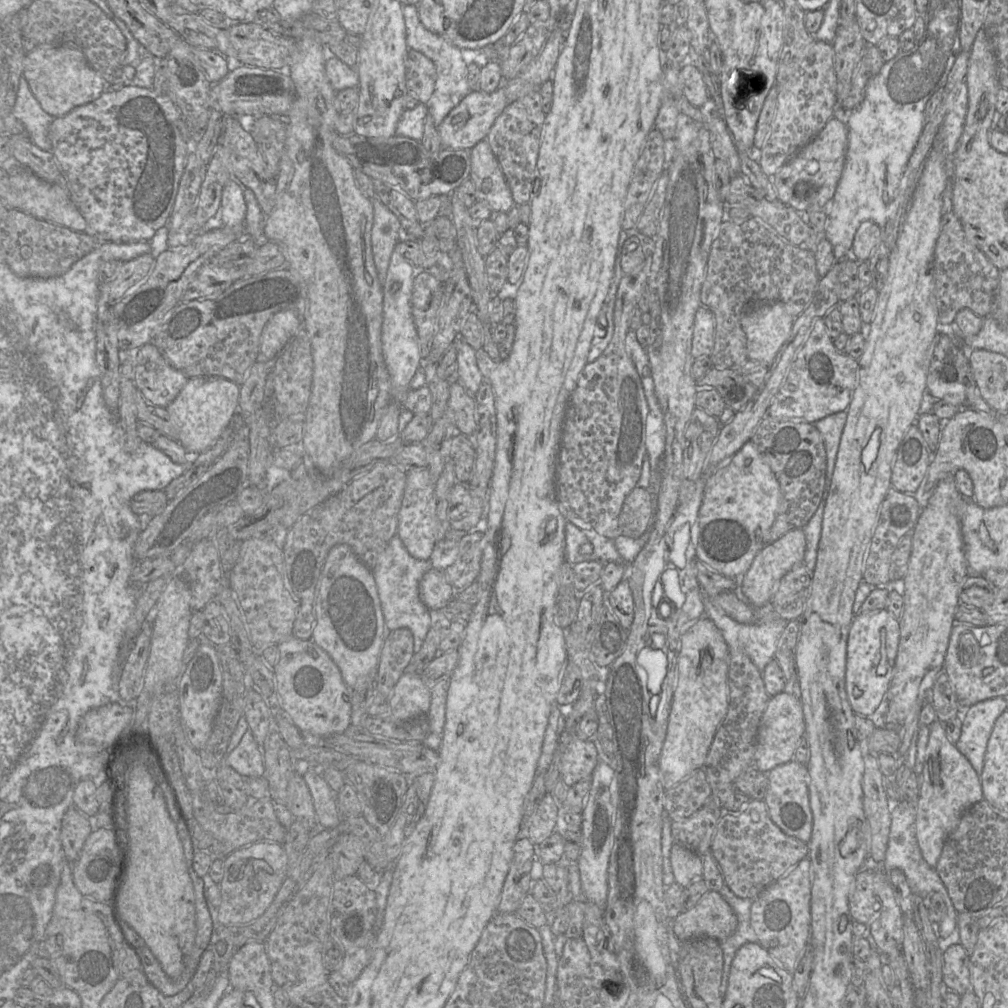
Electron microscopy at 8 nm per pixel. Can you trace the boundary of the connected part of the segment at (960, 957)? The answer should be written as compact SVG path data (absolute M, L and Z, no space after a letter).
M950 942L942 953L943 983L962 996L971 989L969 955L960 942Z

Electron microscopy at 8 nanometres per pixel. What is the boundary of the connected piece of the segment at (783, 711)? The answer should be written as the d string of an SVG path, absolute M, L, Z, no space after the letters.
M785 691L770 697L758 728L755 767L767 773L774 767L794 760L794 752L805 733L805 720L800 698Z

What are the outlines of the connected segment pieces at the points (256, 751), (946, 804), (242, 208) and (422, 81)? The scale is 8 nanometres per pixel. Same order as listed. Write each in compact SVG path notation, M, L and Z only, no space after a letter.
M249 728L238 746L231 753L225 754L223 763L232 767L243 777L261 777L264 775L262 747L257 744Z
M936 720L930 725L916 815L918 844L930 867L936 868L944 844L958 826L963 812L983 798L980 776L956 745L949 741L943 723Z
M229 180L222 191L219 212L206 223L204 230L243 227L247 210L243 192L236 180Z
M408 48L405 59L406 86L419 103L428 103L436 78L435 64L421 52Z

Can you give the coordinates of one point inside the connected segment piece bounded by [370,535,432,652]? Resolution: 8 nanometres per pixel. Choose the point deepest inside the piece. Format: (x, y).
(397, 574)

